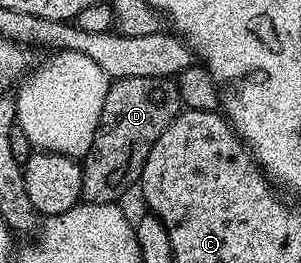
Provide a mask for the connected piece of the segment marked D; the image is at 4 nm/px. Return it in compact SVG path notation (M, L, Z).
M140 77L116 79L110 84L107 99L103 99L103 111L95 139L83 158L81 196L91 205L112 205L120 202L129 184L140 182L143 163L155 147L155 139L171 127L171 123L183 112L176 80L167 77Z

